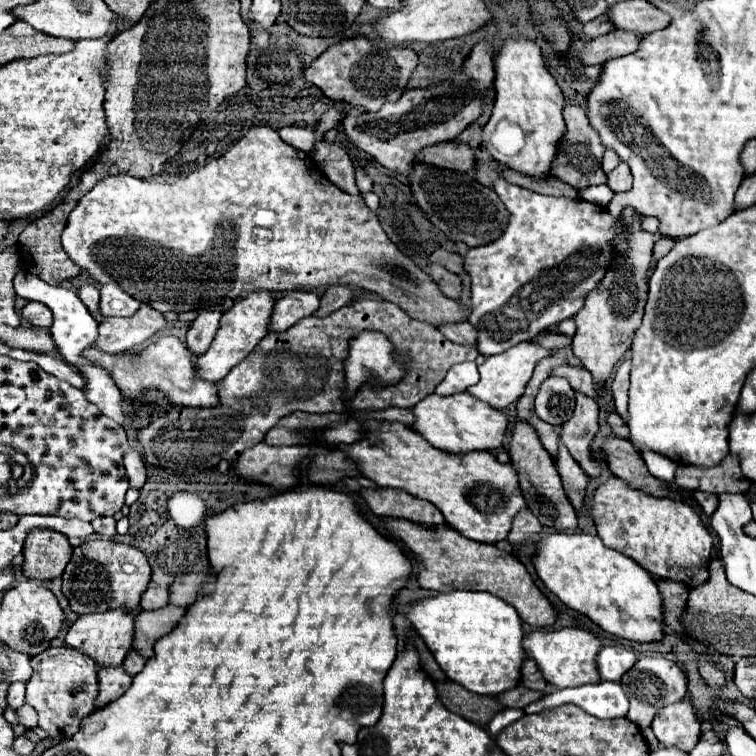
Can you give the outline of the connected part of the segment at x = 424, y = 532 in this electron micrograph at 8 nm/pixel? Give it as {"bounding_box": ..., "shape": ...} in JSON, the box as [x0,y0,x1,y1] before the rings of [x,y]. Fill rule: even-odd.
{"bounding_box":[385,518,555,628],"shape":[[[387,518],[385,526],[391,530],[395,538],[401,538],[403,544],[413,552],[417,562],[425,566],[419,572],[421,588],[437,590],[437,592],[453,592],[457,590],[481,590],[489,592],[505,602],[509,602],[521,616],[521,620],[533,628],[545,628],[555,624],[555,610],[545,594],[537,588],[527,568],[507,550],[493,544],[479,544],[465,536],[461,536],[451,526],[427,528],[421,524],[413,524],[409,520]],[[457,584],[457,586],[453,586]]]}

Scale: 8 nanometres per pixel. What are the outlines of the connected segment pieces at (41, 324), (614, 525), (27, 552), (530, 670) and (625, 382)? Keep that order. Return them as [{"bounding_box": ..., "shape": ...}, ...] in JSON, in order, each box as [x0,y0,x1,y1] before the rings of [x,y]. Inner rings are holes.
[{"bounding_box":[21,302,53,328],"shape":[[[27,302],[27,308],[23,308],[21,316],[37,328],[49,328],[49,320],[53,320],[49,308],[41,302]]]},{"bounding_box":[591,476,713,588],"shape":[[[613,476],[597,488],[591,514],[605,546],[631,556],[653,578],[675,580],[687,588],[697,588],[709,580],[713,538],[699,514],[685,502],[649,496]]]},{"bounding_box":[23,530,71,580],"shape":[[[33,530],[29,532],[23,548],[23,574],[35,580],[59,578],[71,560],[69,540],[53,530]]]},{"bounding_box":[521,658,547,690],"shape":[[[527,658],[525,660],[525,666],[523,666],[523,672],[521,672],[521,684],[531,688],[531,690],[545,690],[547,688],[547,682],[537,666],[537,662],[533,658]]]},{"bounding_box":[611,360,631,420],"shape":[[[625,360],[617,372],[615,372],[615,378],[611,382],[611,394],[615,398],[615,406],[617,406],[617,414],[627,420],[629,414],[627,414],[627,390],[629,390],[629,370],[631,370],[631,360]]]}]

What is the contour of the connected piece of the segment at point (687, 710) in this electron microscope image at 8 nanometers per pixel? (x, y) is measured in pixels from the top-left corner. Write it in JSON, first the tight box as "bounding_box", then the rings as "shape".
{"bounding_box":[651,702,701,752],"shape":[[[677,702],[665,706],[651,724],[659,744],[677,746],[691,752],[701,736],[701,722],[691,706],[691,702]]]}

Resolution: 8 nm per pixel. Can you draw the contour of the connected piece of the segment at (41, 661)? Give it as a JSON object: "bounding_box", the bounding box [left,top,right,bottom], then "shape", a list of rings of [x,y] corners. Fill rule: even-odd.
{"bounding_box":[27,648,99,738],"shape":[[[49,648],[49,650],[41,652],[41,656],[31,658],[31,668],[33,668],[33,676],[27,682],[27,704],[37,710],[39,728],[49,732],[49,736],[71,738],[79,730],[81,720],[95,710],[93,700],[97,696],[97,670],[99,670],[97,664],[93,660],[89,660],[89,656],[85,656],[73,648]]]}

